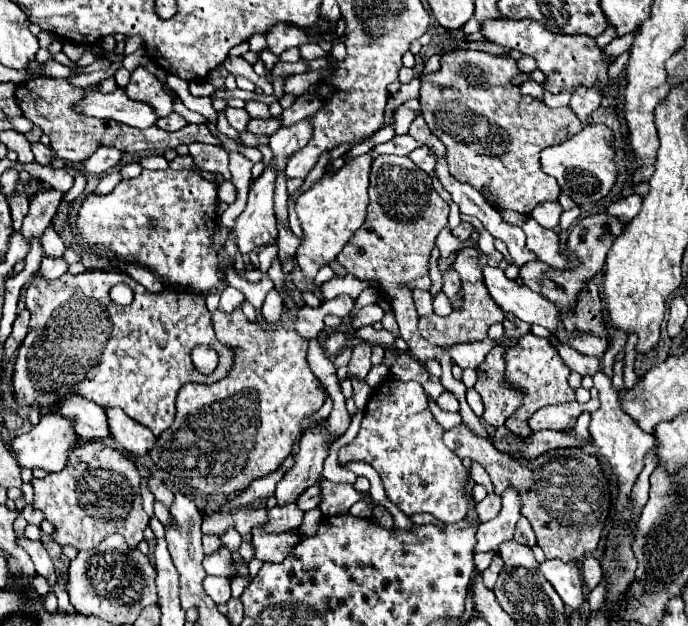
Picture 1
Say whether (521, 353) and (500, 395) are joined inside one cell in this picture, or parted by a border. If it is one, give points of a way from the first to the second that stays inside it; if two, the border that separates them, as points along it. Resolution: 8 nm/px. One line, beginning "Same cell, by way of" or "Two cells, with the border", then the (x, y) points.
Two cells, with the border (505, 424), (506, 420), (521, 407), (523, 400), (523, 392), (515, 389), (514, 386), (507, 385), (505, 379), (506, 363), (504, 356), (508, 347)

